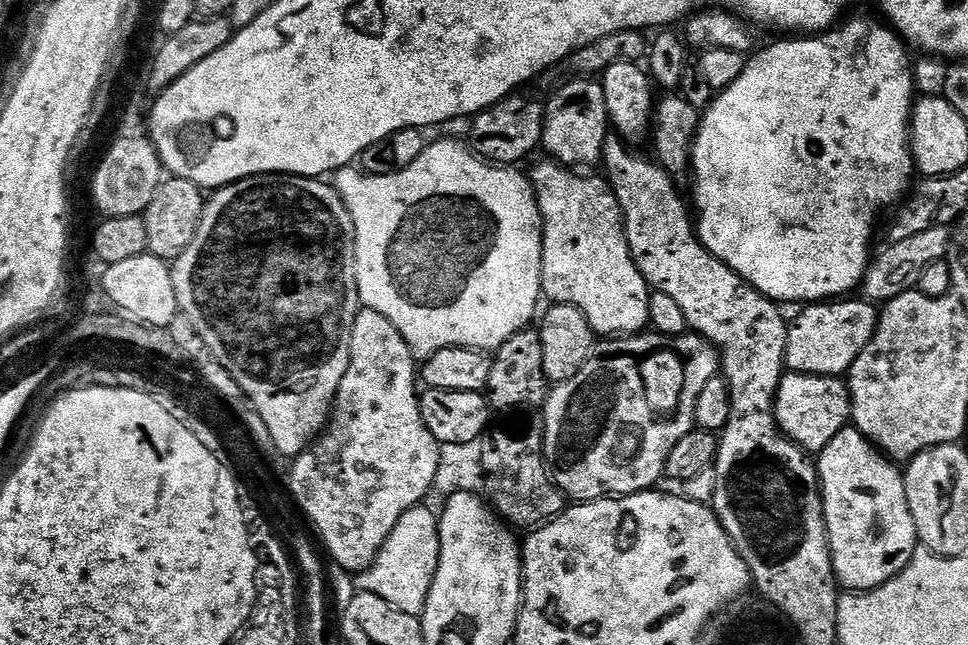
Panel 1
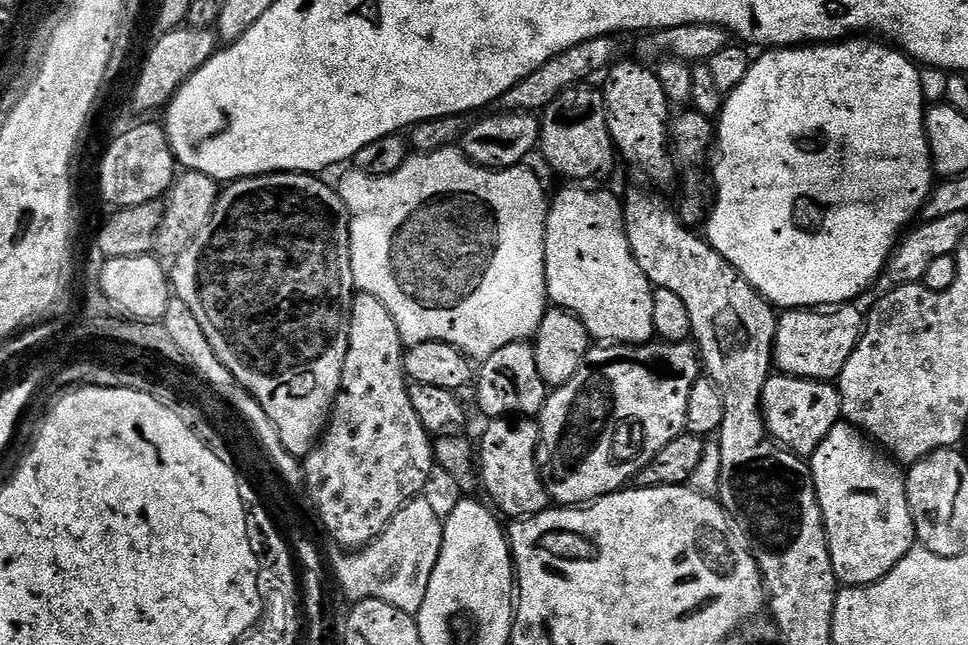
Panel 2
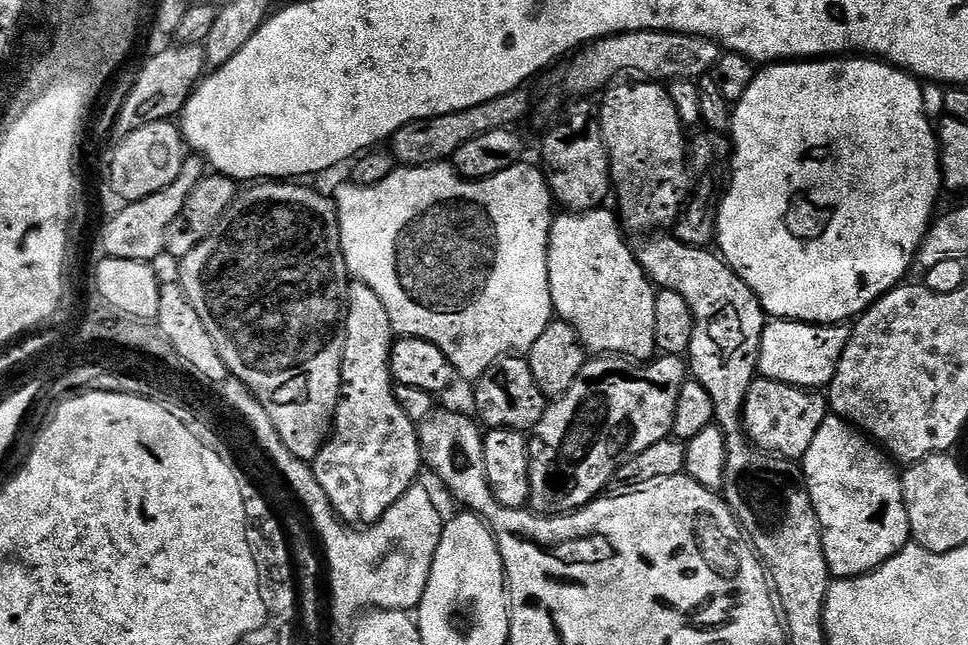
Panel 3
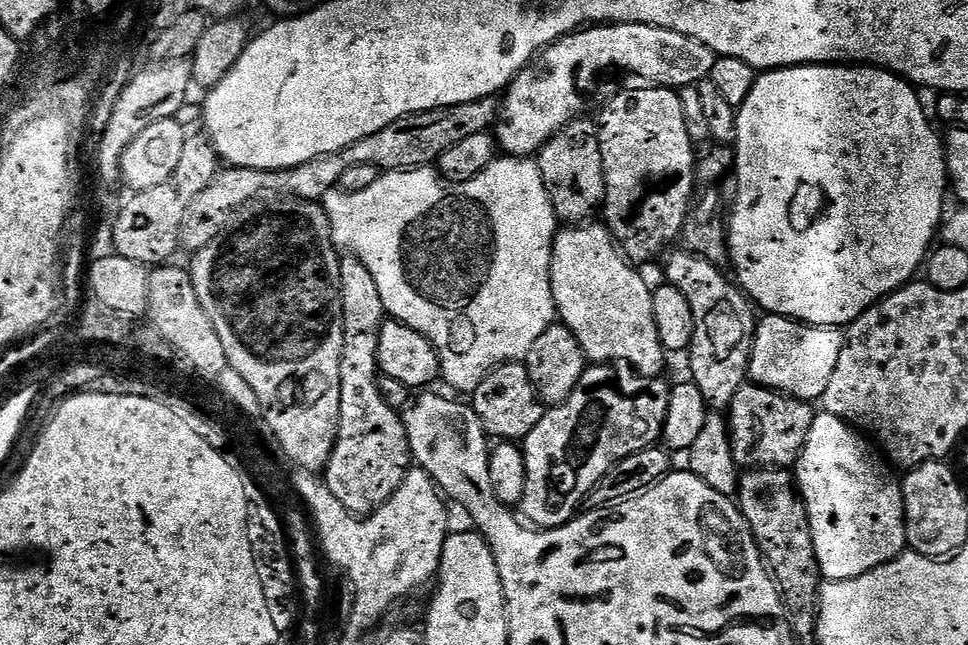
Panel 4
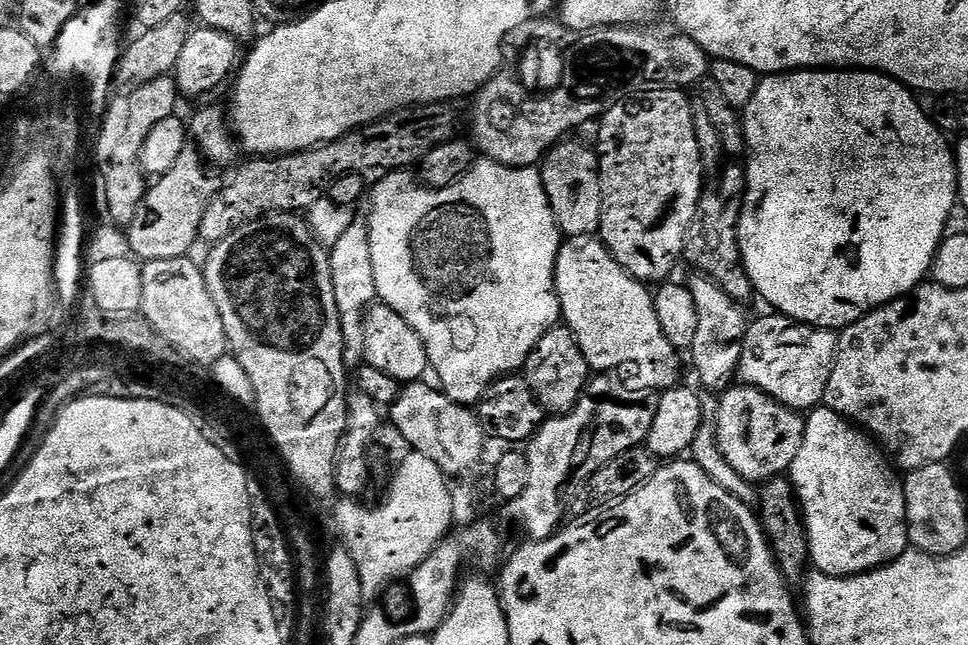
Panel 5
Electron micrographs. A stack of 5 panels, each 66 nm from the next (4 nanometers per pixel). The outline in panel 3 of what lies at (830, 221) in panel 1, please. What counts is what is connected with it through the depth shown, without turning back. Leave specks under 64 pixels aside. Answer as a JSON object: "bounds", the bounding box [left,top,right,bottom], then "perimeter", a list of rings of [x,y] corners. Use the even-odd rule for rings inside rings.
{"bounds":[715,58,944,324],"perimeter":[[[809,58],[799,62],[772,62],[767,66],[761,67],[757,71],[754,82],[750,82],[750,90],[742,94],[740,100],[735,101],[732,122],[730,125],[730,144],[732,152],[732,185],[728,188],[728,193],[723,193],[722,199],[718,204],[716,213],[716,238],[715,243],[718,247],[719,255],[725,262],[734,269],[754,290],[754,294],[759,298],[760,304],[769,317],[778,320],[805,320],[808,324],[844,324],[845,322],[855,321],[865,310],[876,300],[881,300],[887,292],[892,291],[905,279],[908,271],[913,271],[916,254],[920,251],[924,235],[932,226],[932,221],[937,215],[936,203],[940,200],[940,192],[944,188],[944,172],[940,169],[940,141],[937,129],[933,121],[924,112],[922,106],[922,84],[917,77],[910,72],[905,72],[903,68],[897,68],[895,64],[887,63],[879,58]]]}

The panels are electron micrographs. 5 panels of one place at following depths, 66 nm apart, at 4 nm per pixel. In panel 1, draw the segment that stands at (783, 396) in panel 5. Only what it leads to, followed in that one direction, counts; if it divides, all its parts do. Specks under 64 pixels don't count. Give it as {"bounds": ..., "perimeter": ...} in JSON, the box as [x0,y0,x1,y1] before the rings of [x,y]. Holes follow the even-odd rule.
{"bounds":[784,298,880,377],"perimeter":[[[840,298],[835,302],[812,302],[804,313],[788,325],[784,363],[791,371],[805,372],[815,376],[843,377],[866,350],[870,338],[876,333],[880,313],[875,303],[867,299]]]}

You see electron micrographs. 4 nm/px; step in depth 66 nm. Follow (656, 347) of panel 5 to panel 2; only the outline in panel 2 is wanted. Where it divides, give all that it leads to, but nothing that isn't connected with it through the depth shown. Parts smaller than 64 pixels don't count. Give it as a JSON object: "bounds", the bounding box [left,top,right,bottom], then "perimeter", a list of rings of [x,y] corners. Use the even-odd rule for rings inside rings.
{"bounds":[544,186,656,345],"perimeter":[[[564,186],[557,196],[551,197],[548,205],[548,221],[544,227],[544,269],[546,270],[546,286],[548,287],[548,299],[555,307],[565,308],[572,312],[584,323],[589,337],[593,341],[603,342],[605,345],[614,344],[646,344],[656,336],[654,330],[654,289],[652,283],[642,274],[642,266],[634,258],[630,250],[628,235],[624,229],[624,206],[621,197],[612,192],[591,192],[588,186]]]}

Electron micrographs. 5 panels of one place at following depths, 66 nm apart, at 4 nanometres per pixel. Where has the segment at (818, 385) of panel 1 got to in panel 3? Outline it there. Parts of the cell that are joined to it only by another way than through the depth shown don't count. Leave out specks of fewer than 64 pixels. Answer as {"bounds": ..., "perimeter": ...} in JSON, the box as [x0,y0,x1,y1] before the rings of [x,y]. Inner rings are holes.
{"bounds":[744,378,830,461],"perimeter":[[[757,378],[748,391],[748,402],[744,406],[744,426],[748,439],[761,452],[780,456],[783,460],[803,461],[810,442],[818,434],[818,428],[830,415],[827,395],[816,390],[795,388],[782,382]]]}

